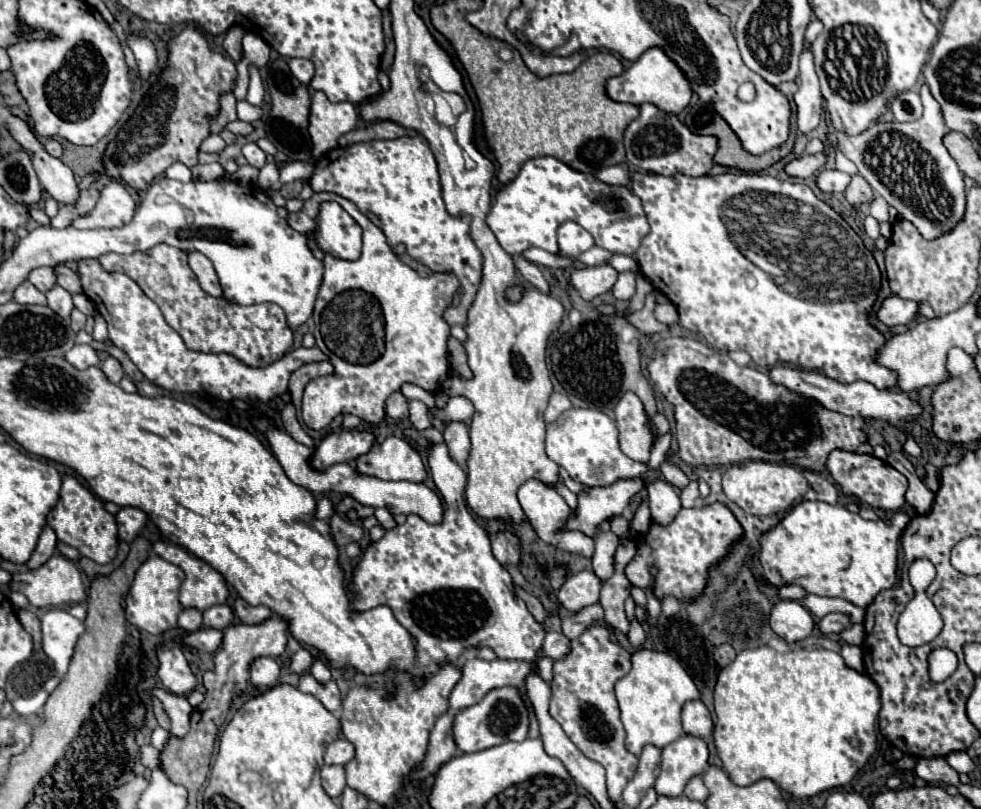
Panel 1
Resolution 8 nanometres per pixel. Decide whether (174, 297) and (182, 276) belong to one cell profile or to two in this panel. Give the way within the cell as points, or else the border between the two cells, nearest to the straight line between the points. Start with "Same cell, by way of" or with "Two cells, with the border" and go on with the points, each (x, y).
Same cell, by way of (180, 288)

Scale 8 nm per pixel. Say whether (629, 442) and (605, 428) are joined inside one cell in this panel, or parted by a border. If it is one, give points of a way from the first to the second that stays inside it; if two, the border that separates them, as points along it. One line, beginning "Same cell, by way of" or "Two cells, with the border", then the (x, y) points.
Two cells, with the border (614, 418), (619, 431), (620, 449), (630, 459), (648, 464), (655, 440)

